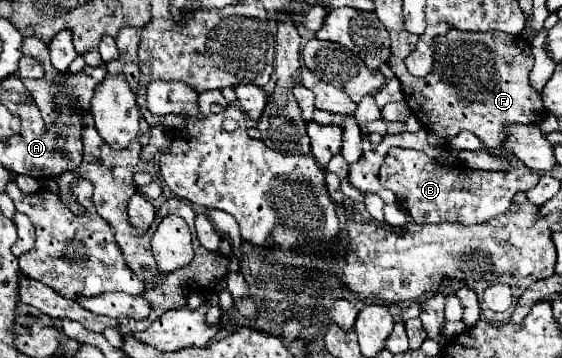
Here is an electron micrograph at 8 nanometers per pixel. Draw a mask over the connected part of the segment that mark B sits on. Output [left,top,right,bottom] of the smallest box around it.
[379,149,539,225]

